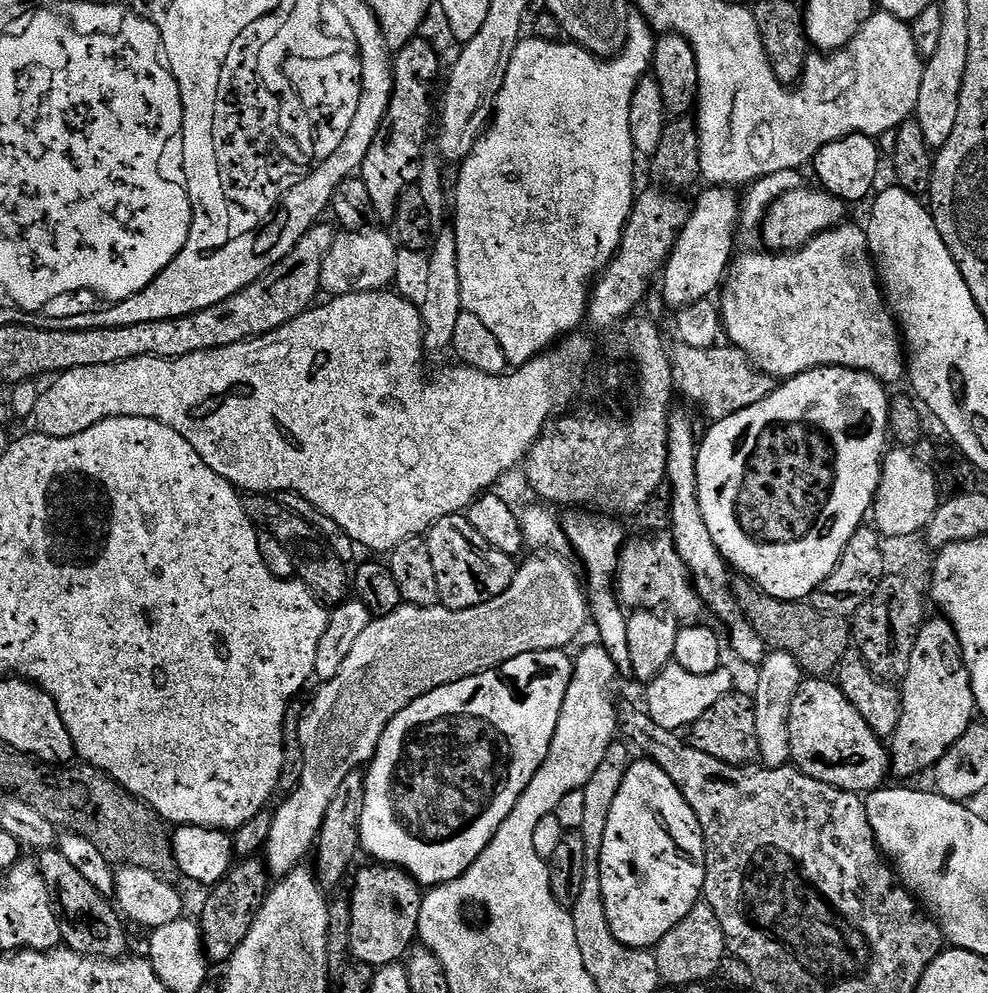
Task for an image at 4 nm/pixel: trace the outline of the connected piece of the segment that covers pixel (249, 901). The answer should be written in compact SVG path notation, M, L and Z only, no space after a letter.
M241 859L233 863L217 884L211 885L210 892L216 900L208 900L204 909L198 915L200 934L204 938L204 954L213 965L227 965L234 950L246 942L246 934L250 934L250 926L254 926L270 889L270 873L268 865L263 859Z

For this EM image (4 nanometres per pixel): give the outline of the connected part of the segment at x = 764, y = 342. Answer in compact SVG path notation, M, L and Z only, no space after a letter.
M845 222L839 228L832 228L829 232L823 232L809 240L802 248L791 252L777 254L771 250L759 250L760 252L748 252L745 256L737 255L731 265L731 280L727 285L728 293L722 302L723 335L729 336L731 347L741 348L748 355L748 359L767 376L783 382L792 376L808 372L811 368L855 368L858 372L869 372L875 380L885 386L893 386L906 376L906 348L902 343L902 333L898 327L898 321L892 315L886 297L882 291L882 285L878 279L872 252L868 249L868 233L863 227L855 228L851 222Z

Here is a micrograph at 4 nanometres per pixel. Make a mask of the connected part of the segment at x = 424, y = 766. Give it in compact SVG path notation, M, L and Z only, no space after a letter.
M555 648L530 654L518 654L501 668L483 672L470 678L456 680L452 684L442 686L438 690L430 690L422 698L410 702L406 710L402 710L386 726L382 738L376 747L372 763L367 765L364 781L366 782L366 806L362 810L362 826L360 827L360 847L365 853L373 856L373 861L381 865L392 865L400 868L417 881L421 886L435 886L457 880L468 867L486 850L486 846L494 838L494 834L506 822L510 810L518 802L518 798L530 786L534 774L542 766L546 754L550 750L550 742L554 738L554 730L558 726L558 718L562 714L562 706L566 702L566 690L570 686L572 666L574 663L567 651Z

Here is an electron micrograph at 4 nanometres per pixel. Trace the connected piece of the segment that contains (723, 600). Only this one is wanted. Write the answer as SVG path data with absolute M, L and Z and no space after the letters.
M673 415L668 421L668 474L666 477L672 503L670 535L678 554L688 564L688 574L692 578L696 593L704 602L705 609L709 613L713 612L722 623L728 624L728 632L732 635L732 648L736 651L737 658L753 666L759 666L764 663L766 645L744 615L736 599L733 588L734 576L730 571L730 565L718 550L718 546L714 546L714 538L710 538L706 518L702 518L702 506L698 502L697 447L698 432L696 436L691 422L684 416Z

